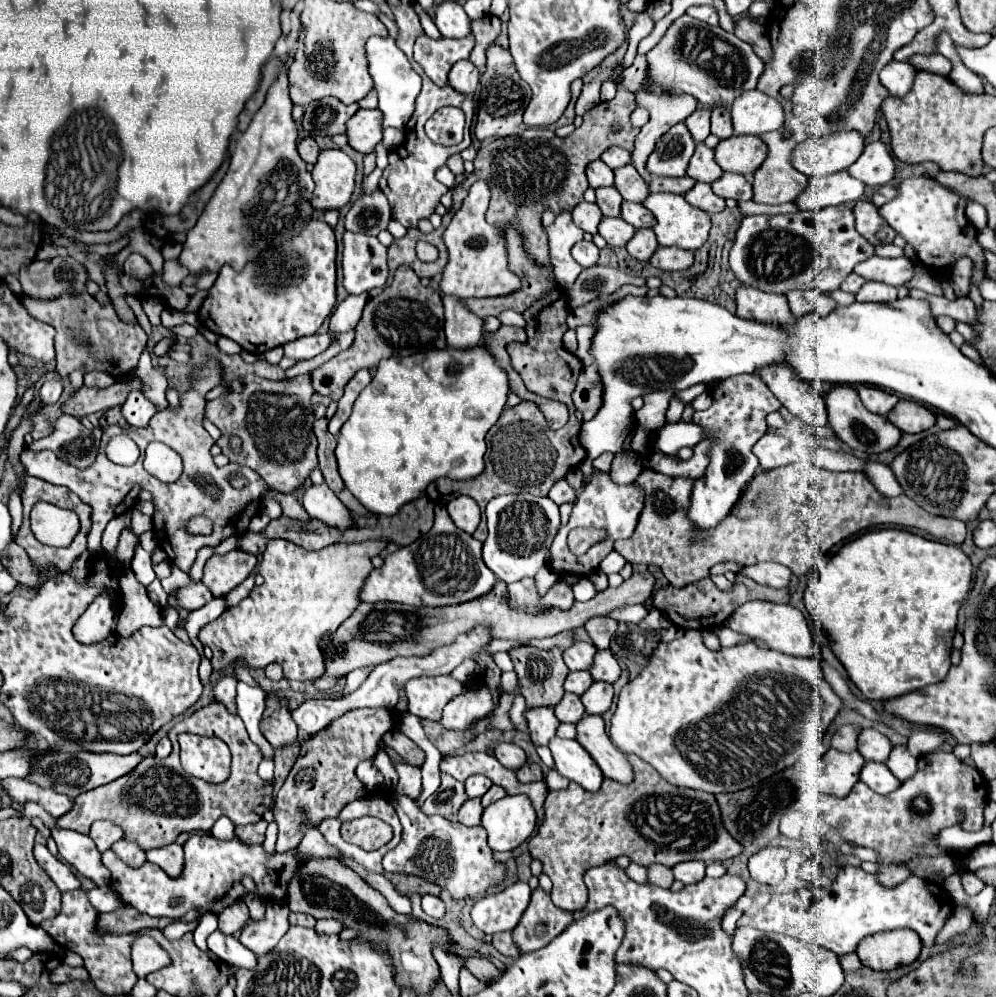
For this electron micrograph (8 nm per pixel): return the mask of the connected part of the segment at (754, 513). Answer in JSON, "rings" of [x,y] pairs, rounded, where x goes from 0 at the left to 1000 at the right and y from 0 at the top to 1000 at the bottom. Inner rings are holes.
{"rings":[[[792,465],[760,475],[734,516],[705,537],[690,524],[696,485],[696,479],[676,479],[646,469],[638,487],[648,493],[648,508],[636,536],[628,542],[617,542],[617,552],[630,560],[630,564],[658,566],[666,572],[670,582],[682,590],[712,578],[712,570],[722,564],[754,568],[776,562],[790,568],[798,578],[804,578],[818,568],[820,556],[826,560],[844,542],[887,526],[923,530],[953,546],[965,546],[969,542],[969,526],[965,522],[937,518],[909,495],[891,499],[877,487],[868,473],[834,473],[818,465]]]}

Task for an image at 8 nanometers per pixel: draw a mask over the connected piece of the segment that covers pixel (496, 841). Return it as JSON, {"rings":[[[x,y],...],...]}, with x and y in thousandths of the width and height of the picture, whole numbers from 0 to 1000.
{"rings":[[[525,796],[507,798],[485,812],[483,828],[489,832],[491,849],[497,855],[517,853],[537,830],[537,810]]]}

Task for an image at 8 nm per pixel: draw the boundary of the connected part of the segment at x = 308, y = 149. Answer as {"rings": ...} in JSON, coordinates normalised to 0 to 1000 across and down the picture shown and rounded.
{"rings":[[[310,136],[310,138],[304,138],[304,140],[300,142],[298,150],[300,150],[300,154],[304,156],[304,160],[306,160],[308,164],[316,164],[316,162],[318,162],[320,146],[318,146],[318,142],[316,142],[312,136]]]}

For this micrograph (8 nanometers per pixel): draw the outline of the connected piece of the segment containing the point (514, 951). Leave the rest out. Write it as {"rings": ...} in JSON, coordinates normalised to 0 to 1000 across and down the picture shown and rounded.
{"rings":[[[501,935],[495,939],[495,949],[505,957],[505,959],[513,959],[513,961],[521,961],[523,955],[519,951],[519,947],[513,941],[513,935]]]}

